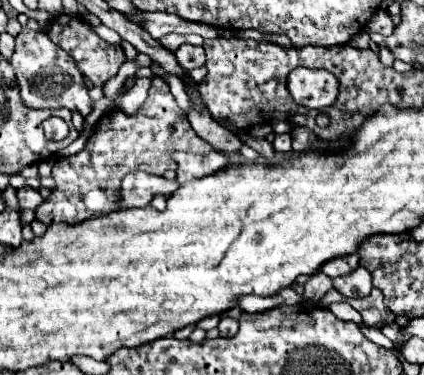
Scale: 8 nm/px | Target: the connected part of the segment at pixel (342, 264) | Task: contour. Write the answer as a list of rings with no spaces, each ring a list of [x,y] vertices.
[[[350,255],[350,259],[332,259],[330,263],[326,263],[326,267],[322,267],[322,273],[328,277],[342,277],[354,271],[354,267],[358,269],[360,265],[360,257],[358,255]]]

